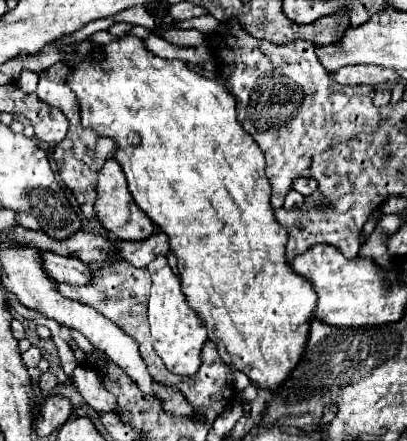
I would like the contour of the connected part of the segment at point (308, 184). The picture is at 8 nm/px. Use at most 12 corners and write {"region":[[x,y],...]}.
{"region":[[297,177],[293,189],[307,197],[317,191],[309,177]]}

